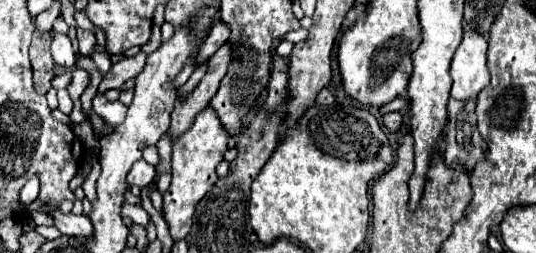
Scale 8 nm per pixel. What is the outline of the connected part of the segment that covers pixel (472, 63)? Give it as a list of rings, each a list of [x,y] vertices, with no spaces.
[[[464,27],[464,39],[452,59],[452,97],[458,101],[472,101],[476,95],[490,83],[490,71],[486,67],[486,47],[488,41],[472,31],[470,27]]]

